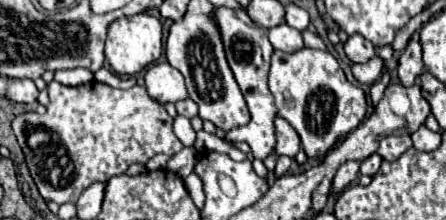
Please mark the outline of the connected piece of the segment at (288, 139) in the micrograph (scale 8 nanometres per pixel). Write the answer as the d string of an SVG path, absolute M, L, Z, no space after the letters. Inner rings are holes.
M276 116L274 120L276 126L276 154L286 154L290 158L294 158L300 150L300 136L298 132L280 116Z

